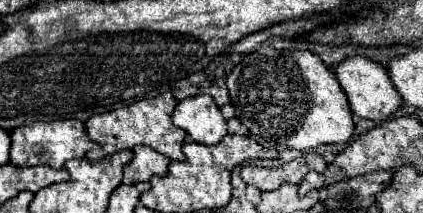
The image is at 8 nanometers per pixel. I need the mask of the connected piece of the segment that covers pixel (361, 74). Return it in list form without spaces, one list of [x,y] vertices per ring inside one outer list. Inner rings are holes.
[[[351,57],[343,63],[339,63],[339,67],[335,69],[335,75],[343,87],[343,91],[347,93],[347,99],[349,99],[349,105],[351,105],[351,111],[363,119],[371,119],[371,121],[385,121],[389,119],[401,105],[403,105],[403,99],[401,95],[397,93],[397,89],[393,87],[385,67],[381,67],[379,63],[375,61],[369,61],[365,57]]]

